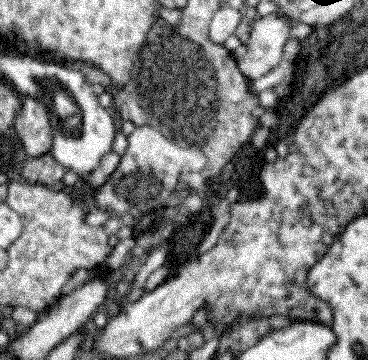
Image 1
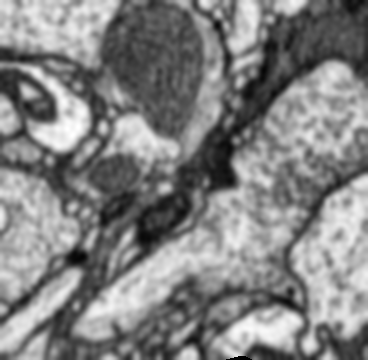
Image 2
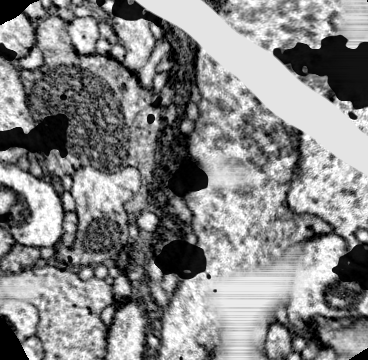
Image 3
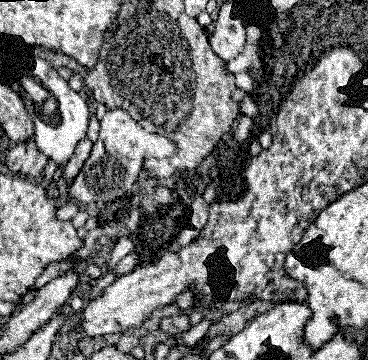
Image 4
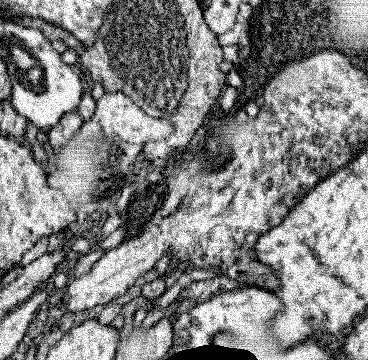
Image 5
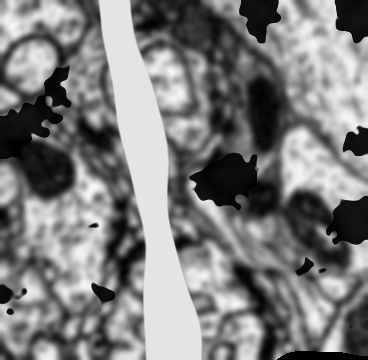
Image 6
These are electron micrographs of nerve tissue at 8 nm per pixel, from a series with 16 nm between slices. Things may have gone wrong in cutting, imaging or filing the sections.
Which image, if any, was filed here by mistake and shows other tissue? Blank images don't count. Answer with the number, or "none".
6

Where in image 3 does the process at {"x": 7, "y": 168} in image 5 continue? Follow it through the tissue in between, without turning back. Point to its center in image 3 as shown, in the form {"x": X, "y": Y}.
{"x": 71, "y": 305}

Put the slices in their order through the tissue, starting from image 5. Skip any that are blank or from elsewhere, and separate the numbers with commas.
5, 4, 1, 2, 3

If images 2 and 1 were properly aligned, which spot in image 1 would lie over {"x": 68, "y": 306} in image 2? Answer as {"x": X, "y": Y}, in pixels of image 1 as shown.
{"x": 92, "y": 320}

